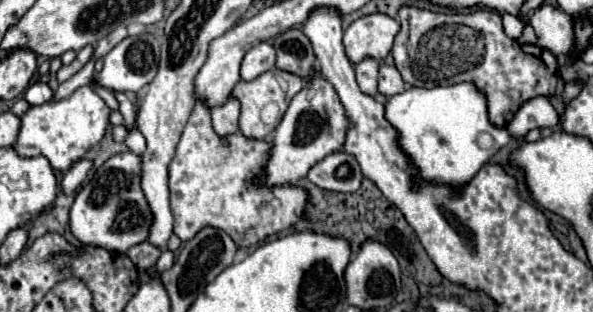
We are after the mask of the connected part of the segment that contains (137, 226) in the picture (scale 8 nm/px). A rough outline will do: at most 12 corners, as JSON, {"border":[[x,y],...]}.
{"border":[[140,155],[110,157],[78,191],[70,231],[126,253],[152,213]]}

